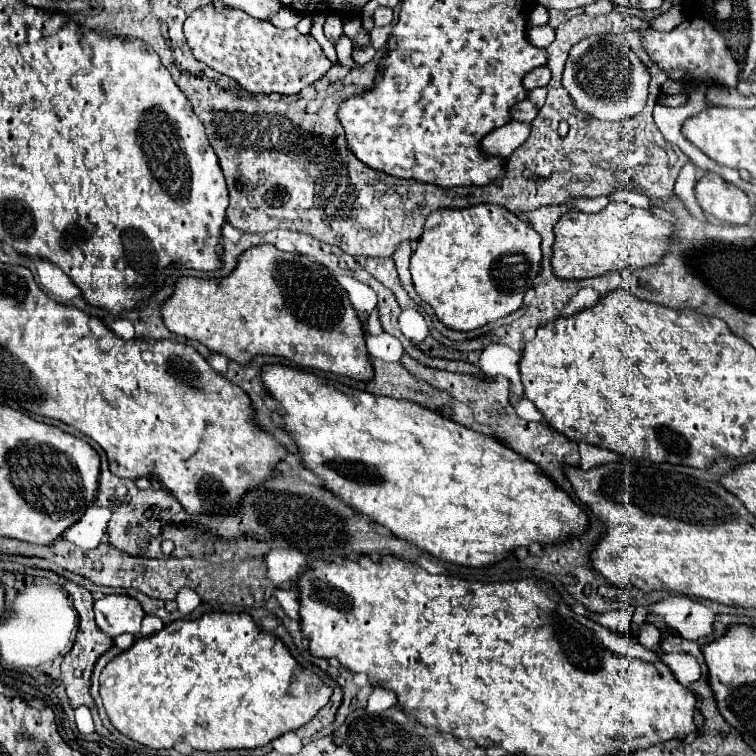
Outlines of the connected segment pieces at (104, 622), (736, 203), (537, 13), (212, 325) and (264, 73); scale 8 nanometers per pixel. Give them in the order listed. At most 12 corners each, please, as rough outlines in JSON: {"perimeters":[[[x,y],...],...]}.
{"perimeters":[[[126,594],[94,602],[98,628],[116,638],[140,634],[144,610]],[[714,172],[696,184],[704,212],[726,224],[748,224],[750,198]],[[538,4],[528,18],[528,28],[548,22],[548,10]],[[244,250],[160,314],[240,364],[372,378],[346,290],[308,256]],[[198,8],[200,62],[252,94],[300,94],[330,60],[310,34]]]}

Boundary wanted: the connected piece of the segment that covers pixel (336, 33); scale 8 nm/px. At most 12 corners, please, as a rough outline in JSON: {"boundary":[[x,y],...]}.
{"boundary":[[328,16],[324,34],[336,44],[342,32],[342,20]]}

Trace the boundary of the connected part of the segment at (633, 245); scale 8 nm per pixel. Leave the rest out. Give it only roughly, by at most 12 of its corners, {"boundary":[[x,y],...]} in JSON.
{"boundary":[[610,202],[554,226],[552,272],[592,278],[660,260],[672,224]]}

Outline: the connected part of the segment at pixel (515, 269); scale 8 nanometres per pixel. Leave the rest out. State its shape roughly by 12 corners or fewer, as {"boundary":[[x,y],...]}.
{"boundary":[[502,206],[434,210],[410,260],[448,328],[512,314],[540,234]]}

